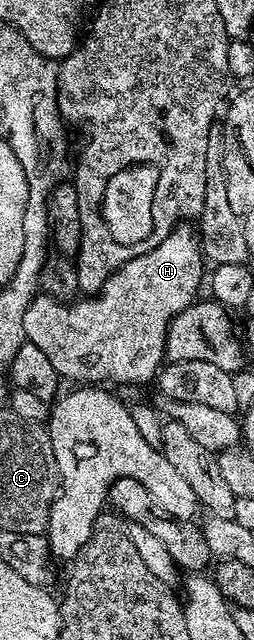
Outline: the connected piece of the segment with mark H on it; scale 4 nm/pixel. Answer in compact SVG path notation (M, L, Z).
M188 223L178 224L163 243L113 273L105 287L96 294L77 298L72 303L61 303L44 294L38 295L23 314L21 330L24 339L43 350L58 377L77 380L73 382L78 385L145 384L148 380L150 383L163 367L169 323L198 299L201 275L207 269L198 233L189 228L192 227Z

